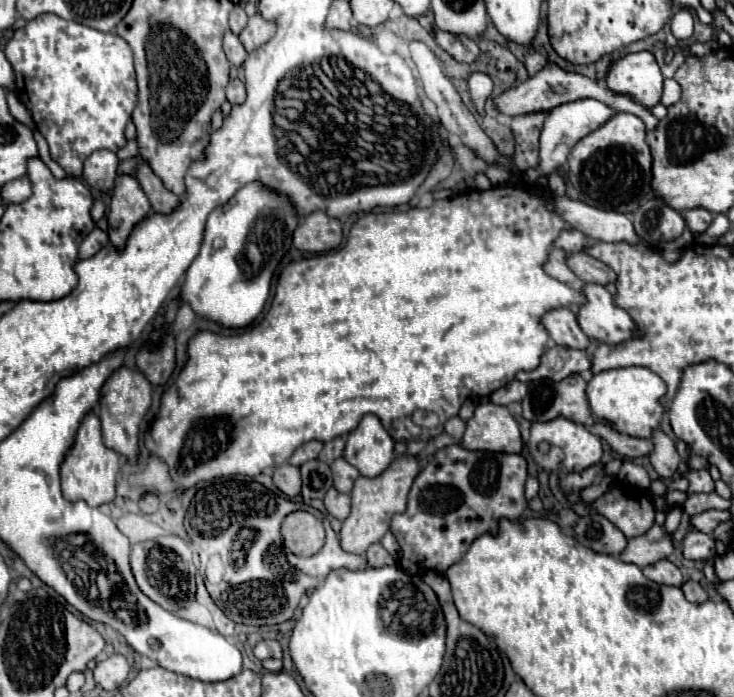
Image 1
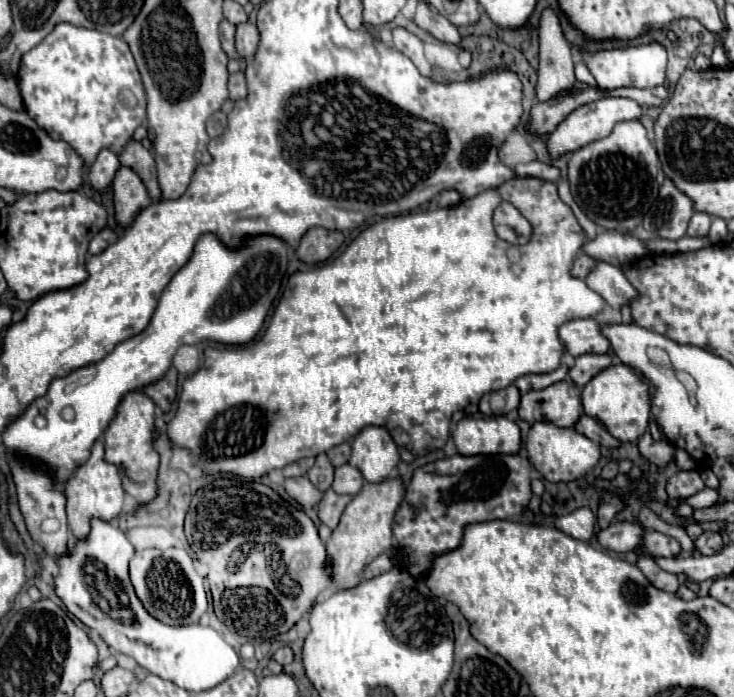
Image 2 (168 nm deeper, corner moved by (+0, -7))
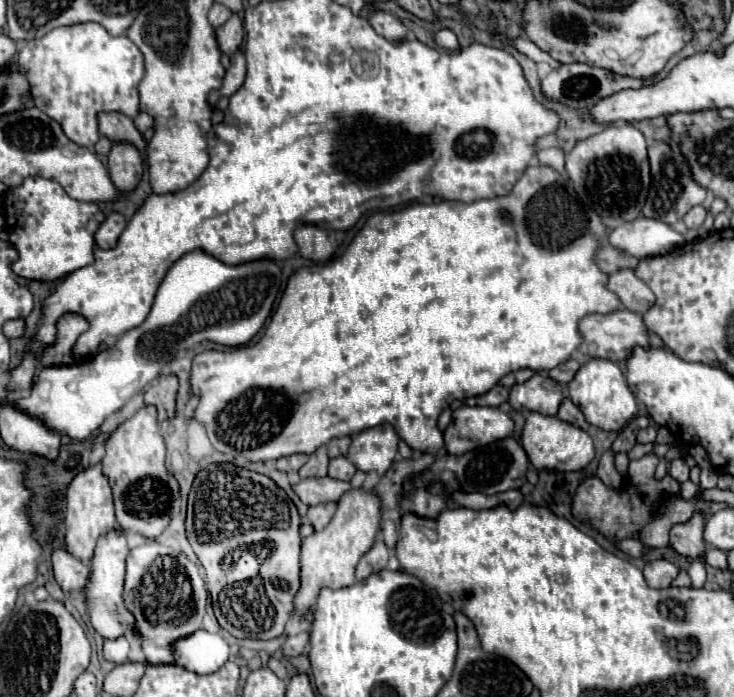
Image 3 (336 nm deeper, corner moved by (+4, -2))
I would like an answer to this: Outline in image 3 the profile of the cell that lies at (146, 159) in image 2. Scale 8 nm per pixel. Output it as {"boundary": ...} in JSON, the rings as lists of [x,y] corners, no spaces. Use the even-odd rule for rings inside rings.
{"boundary":[[[103,114],[103,116],[99,116],[99,132],[101,132],[101,136],[109,138],[111,142],[129,142],[129,144],[133,144],[141,152],[143,162],[147,162],[145,140],[139,134],[139,130],[133,126],[131,118],[123,116],[123,114]]]}

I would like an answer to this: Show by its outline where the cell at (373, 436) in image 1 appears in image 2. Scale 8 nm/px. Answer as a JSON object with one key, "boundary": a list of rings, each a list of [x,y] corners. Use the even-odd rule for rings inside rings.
{"boundary":[[[365,427],[353,439],[353,451],[349,465],[359,467],[369,483],[379,483],[389,477],[389,473],[399,463],[399,451],[389,431],[383,427]]]}

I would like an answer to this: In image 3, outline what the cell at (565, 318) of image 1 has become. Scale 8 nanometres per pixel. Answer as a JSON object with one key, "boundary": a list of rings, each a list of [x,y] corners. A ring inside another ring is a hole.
{"boundary":[[[615,310],[611,314],[587,314],[581,322],[579,322],[579,332],[581,332],[581,346],[579,352],[589,356],[589,358],[601,358],[601,360],[611,360],[611,362],[625,362],[631,348],[635,344],[639,346],[649,346],[647,340],[647,328],[641,320],[639,314],[631,312],[631,310]]]}

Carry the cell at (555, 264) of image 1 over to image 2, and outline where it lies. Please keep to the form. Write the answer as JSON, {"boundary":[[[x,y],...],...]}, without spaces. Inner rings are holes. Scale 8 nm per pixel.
{"boundary":[[[581,253],[581,257],[577,257],[577,261],[575,261],[575,265],[573,265],[573,275],[585,279],[587,273],[589,273],[595,265],[597,265],[597,259],[589,257],[587,253]]]}

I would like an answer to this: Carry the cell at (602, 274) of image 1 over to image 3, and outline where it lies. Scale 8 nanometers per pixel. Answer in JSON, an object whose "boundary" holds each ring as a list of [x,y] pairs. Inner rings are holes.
{"boundary":[[[623,268],[609,274],[605,286],[619,296],[621,304],[627,310],[637,314],[643,314],[655,300],[655,294],[651,292],[651,288],[645,282],[641,282],[631,268]]]}

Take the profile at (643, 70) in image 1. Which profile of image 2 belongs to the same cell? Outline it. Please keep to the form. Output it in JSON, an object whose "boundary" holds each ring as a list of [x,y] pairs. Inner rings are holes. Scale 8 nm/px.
{"boundary":[[[653,41],[649,45],[637,47],[623,47],[623,49],[599,49],[599,51],[583,51],[579,55],[591,75],[595,77],[597,85],[603,89],[617,89],[617,87],[657,87],[665,83],[665,67],[667,67],[667,49]]]}

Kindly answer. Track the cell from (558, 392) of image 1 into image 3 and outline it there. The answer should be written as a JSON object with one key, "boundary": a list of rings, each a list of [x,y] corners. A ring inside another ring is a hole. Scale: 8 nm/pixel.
{"boundary":[[[533,374],[527,382],[515,384],[511,388],[509,404],[517,412],[541,412],[547,416],[555,416],[563,398],[565,394],[561,384],[547,376]]]}

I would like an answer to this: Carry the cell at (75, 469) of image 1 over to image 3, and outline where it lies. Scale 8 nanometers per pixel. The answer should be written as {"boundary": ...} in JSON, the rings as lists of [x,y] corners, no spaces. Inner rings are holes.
{"boundary":[[[93,464],[85,470],[81,470],[79,474],[75,474],[75,478],[71,480],[67,494],[65,494],[65,502],[67,502],[67,510],[65,510],[65,548],[79,558],[83,564],[89,564],[91,556],[93,556],[93,548],[97,538],[111,530],[115,524],[115,508],[113,508],[113,492],[109,486],[107,476],[101,470],[101,464]]]}

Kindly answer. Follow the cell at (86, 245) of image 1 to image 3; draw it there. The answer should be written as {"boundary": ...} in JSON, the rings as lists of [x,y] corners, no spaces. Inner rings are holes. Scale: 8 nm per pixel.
{"boundary":[[[111,212],[105,222],[95,232],[95,244],[99,248],[113,248],[117,244],[119,234],[125,228],[125,218],[119,212]]]}

